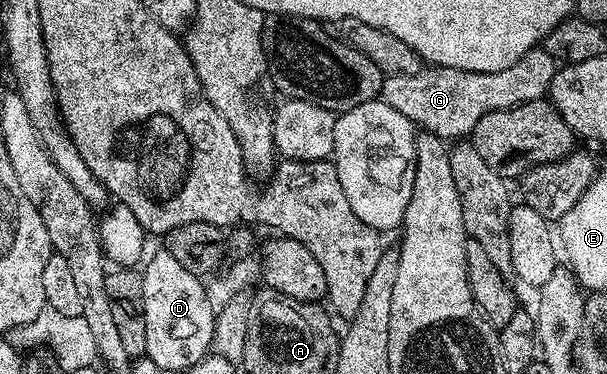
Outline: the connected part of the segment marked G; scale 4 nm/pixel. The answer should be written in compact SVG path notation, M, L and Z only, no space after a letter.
M536 47L517 59L513 67L505 67L496 73L426 66L415 75L388 75L383 80L379 97L424 132L453 141L466 138L473 127L477 127L477 119L481 119L481 115L489 115L489 111L540 100L548 92L556 70L555 58L548 55L546 49Z

